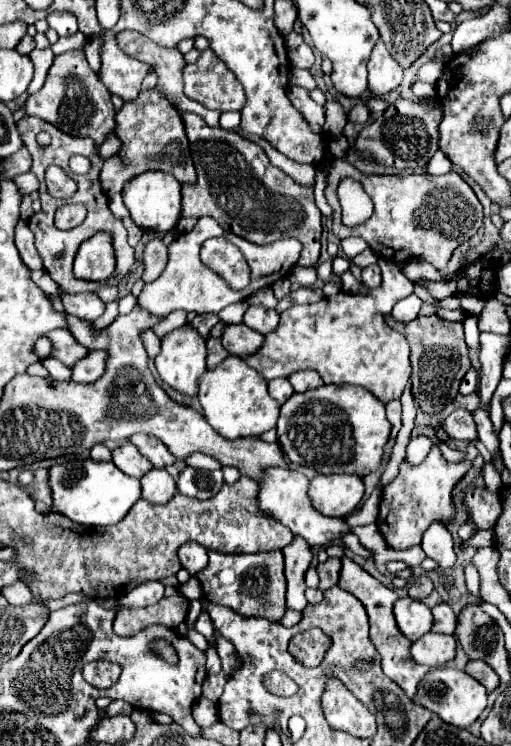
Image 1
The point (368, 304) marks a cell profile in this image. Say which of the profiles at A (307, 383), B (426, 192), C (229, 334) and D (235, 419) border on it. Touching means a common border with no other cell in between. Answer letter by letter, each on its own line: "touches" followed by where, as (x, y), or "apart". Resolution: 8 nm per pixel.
A: touches (309, 369)
B: touches (389, 259)
C: touches (257, 350)
D: touches (255, 369)

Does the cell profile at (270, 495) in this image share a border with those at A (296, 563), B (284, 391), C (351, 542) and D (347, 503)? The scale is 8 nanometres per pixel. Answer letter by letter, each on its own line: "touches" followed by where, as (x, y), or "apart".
A: touches (304, 539)
B: apart
C: touches (341, 533)
D: touches (316, 509)

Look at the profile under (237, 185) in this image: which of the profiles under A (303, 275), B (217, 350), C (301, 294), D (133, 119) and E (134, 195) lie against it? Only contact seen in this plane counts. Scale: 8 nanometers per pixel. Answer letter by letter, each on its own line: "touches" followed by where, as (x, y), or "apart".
A: touches (305, 266)
B: apart
C: apart
D: touches (189, 150)
E: touches (181, 199)

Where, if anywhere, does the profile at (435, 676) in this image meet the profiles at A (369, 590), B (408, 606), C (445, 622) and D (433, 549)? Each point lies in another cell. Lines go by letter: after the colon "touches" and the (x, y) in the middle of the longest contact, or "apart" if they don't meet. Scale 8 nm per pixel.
A: touches (418, 683)
B: apart
C: apart
D: apart

